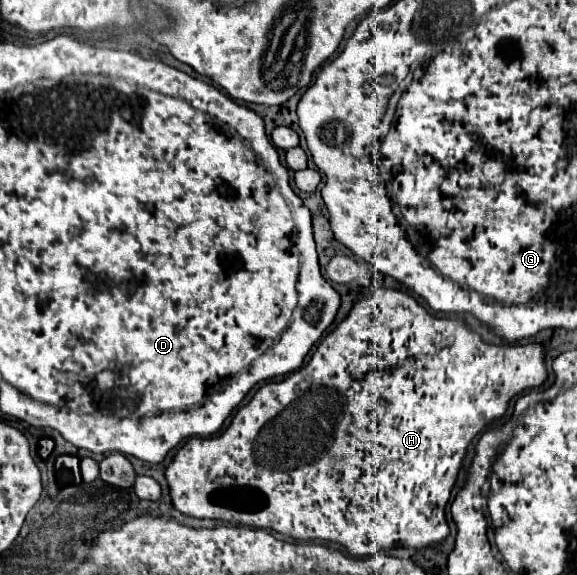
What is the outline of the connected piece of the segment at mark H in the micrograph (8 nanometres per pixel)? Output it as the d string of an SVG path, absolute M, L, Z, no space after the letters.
M378 288L374 294L358 300L348 316L326 334L326 338L318 344L310 362L292 372L288 378L280 382L264 384L254 398L242 406L232 424L220 432L218 436L208 438L190 438L172 458L164 476L170 488L172 506L192 518L210 518L222 520L230 524L244 524L262 530L274 530L286 538L298 542L336 542L348 550L350 556L372 556L378 552L388 552L388 548L428 548L432 544L442 544L450 536L450 528L446 522L446 504L450 500L450 492L456 484L456 478L462 470L462 462L472 438L476 438L488 424L502 418L508 410L510 398L518 396L528 388L540 388L548 380L546 372L546 344L486 344L478 332L468 328L466 322L452 318L436 318L428 314L412 296L400 290Z

